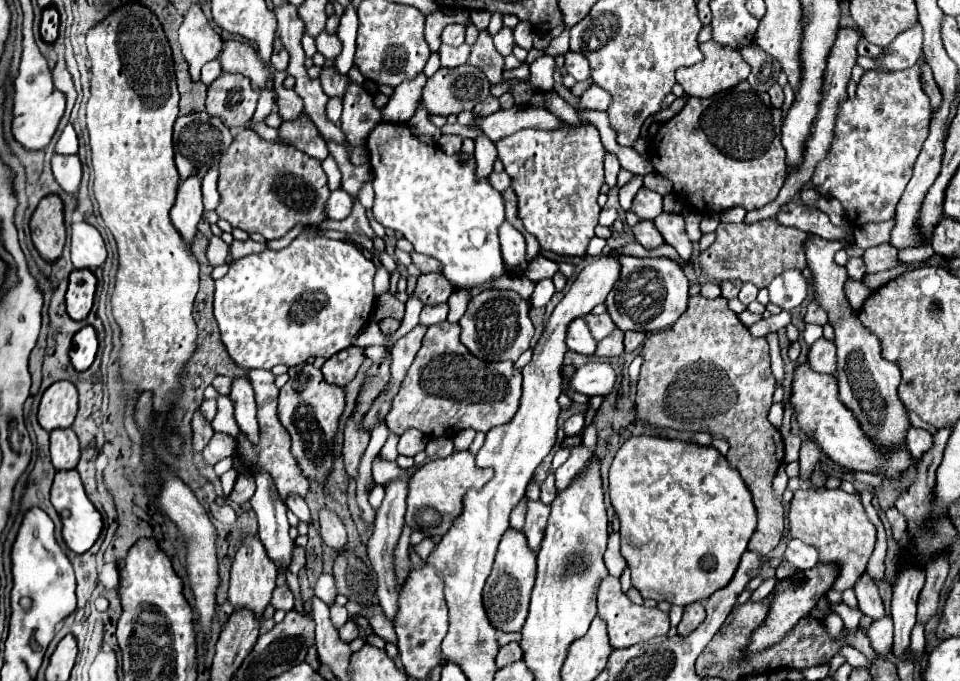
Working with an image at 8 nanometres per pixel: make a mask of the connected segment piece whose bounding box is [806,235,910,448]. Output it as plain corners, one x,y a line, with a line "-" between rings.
851,235
847,241
822,240
818,236
812,236
806,242
806,258
808,268
814,274
814,290
816,290
816,302
828,310
830,324
836,330
834,344
838,348
838,388
840,388
840,400
842,404
854,412
860,426
870,438
876,438
880,446
896,446
904,444
906,440
906,426
908,414
906,408
900,404
898,398
898,382
900,382
900,370
892,362
886,362
880,354
880,342
874,334
870,334
862,324
858,324
856,316
852,316
852,308
848,304
848,298
844,294
844,282
848,278
846,270
834,262
834,254
838,250
847,248
854,243
854,236

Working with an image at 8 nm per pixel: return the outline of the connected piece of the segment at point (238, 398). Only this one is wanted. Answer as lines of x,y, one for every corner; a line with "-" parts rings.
234,378
230,400
234,402
234,418
242,434
248,438
250,444
258,444
258,422
252,384
246,378

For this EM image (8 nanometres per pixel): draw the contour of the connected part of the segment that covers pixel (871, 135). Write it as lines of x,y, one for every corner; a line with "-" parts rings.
920,62
900,72
864,72
854,98
842,100
836,110
834,138
826,158
820,160
814,170
812,184
822,188
822,196
840,200
846,214
846,222
850,226
864,226
870,222
884,222
894,218
898,198
902,196
906,182
910,180
910,170
922,150
922,142
926,140
932,116
930,102
922,90
922,84
918,82
918,70

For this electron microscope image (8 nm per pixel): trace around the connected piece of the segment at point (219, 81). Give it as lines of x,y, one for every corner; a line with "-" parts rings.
224,72
208,86
206,112
220,118
228,128
246,126
256,110
260,92
242,74

